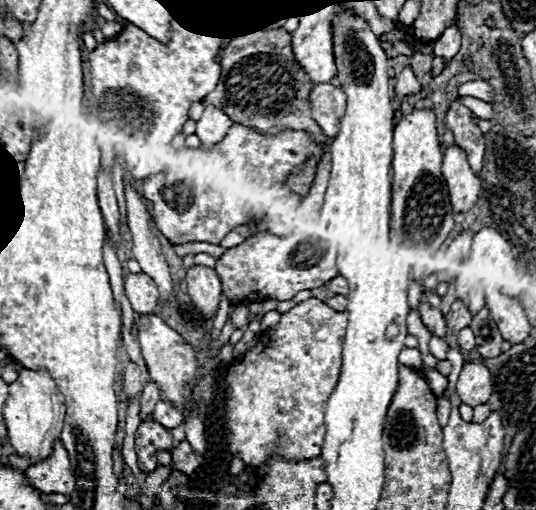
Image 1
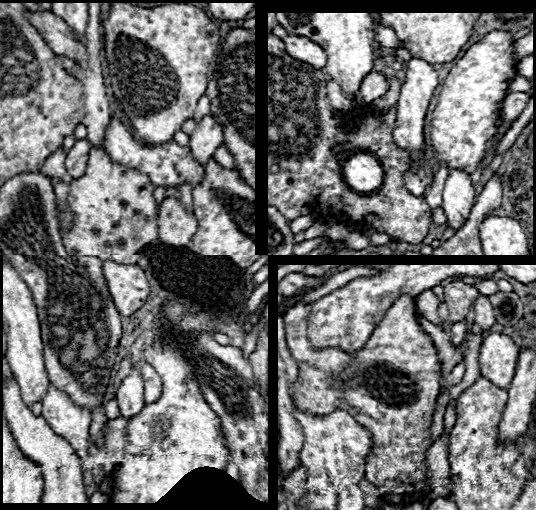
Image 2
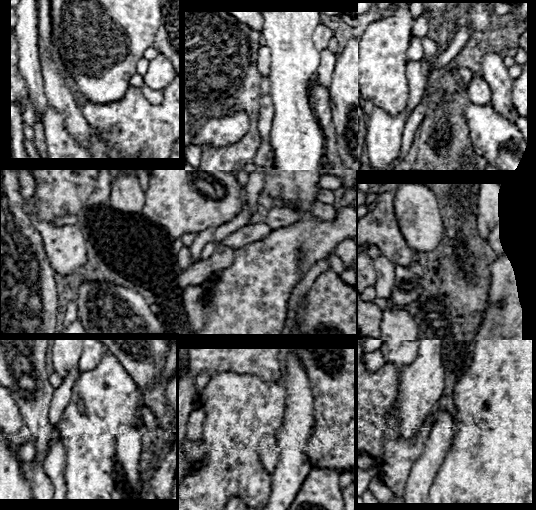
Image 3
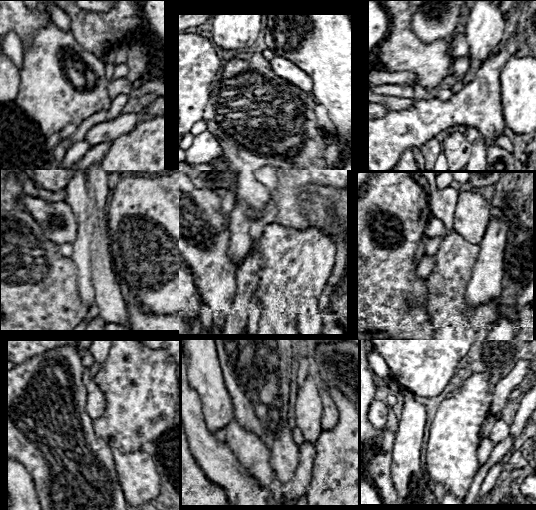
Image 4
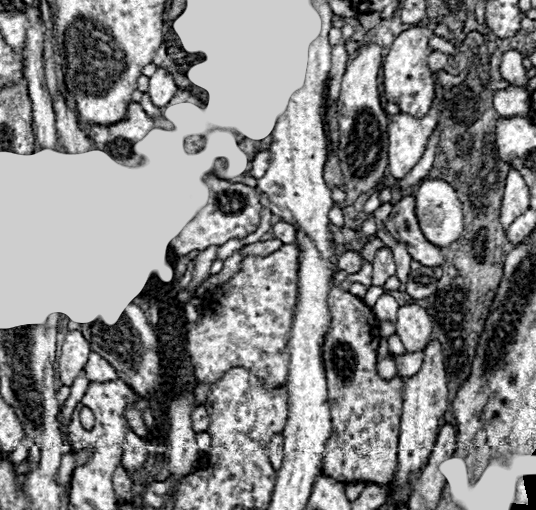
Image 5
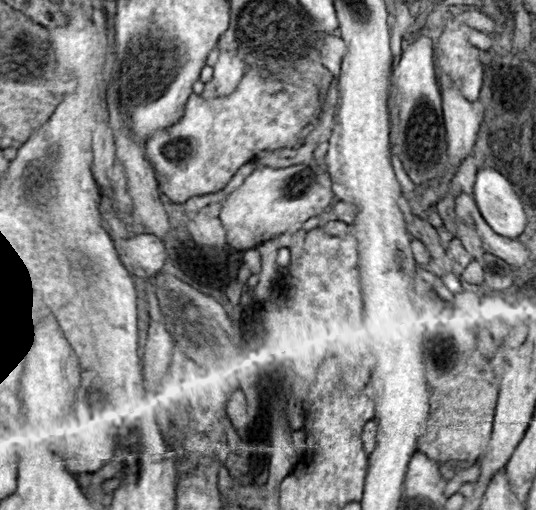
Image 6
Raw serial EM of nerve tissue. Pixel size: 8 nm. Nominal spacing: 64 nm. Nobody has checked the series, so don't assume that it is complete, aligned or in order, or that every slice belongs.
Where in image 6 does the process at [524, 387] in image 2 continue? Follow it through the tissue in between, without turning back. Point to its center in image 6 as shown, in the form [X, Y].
[523, 371]

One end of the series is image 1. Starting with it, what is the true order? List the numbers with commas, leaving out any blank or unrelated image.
1, 6, 5, 3, 4, 2

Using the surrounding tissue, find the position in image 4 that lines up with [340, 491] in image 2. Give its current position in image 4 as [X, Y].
[298, 313]

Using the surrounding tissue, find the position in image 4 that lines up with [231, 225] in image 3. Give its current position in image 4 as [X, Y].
[104, 119]

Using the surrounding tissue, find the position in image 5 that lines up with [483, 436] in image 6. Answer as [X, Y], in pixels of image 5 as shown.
[388, 463]

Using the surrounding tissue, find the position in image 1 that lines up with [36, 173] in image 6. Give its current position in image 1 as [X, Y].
[43, 193]

